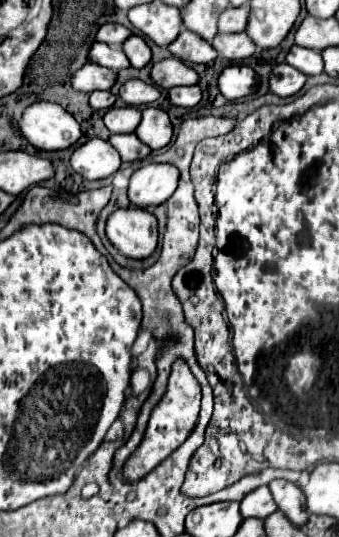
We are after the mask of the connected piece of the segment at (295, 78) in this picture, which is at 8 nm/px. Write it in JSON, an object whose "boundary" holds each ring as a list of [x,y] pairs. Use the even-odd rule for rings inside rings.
{"boundary":[[[277,64],[271,70],[269,76],[269,90],[277,96],[293,96],[297,94],[305,84],[305,74],[301,74],[299,70],[295,70],[289,64]]]}

